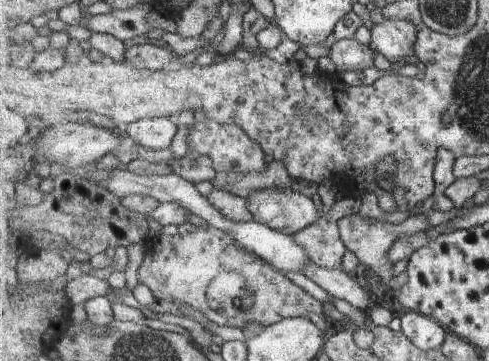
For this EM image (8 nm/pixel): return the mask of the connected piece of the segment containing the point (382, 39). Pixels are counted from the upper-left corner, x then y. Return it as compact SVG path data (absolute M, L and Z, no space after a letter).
M383 20L380 24L374 25L367 43L374 52L382 54L389 62L408 58L406 63L414 64L418 59L415 44L419 28L403 20Z

